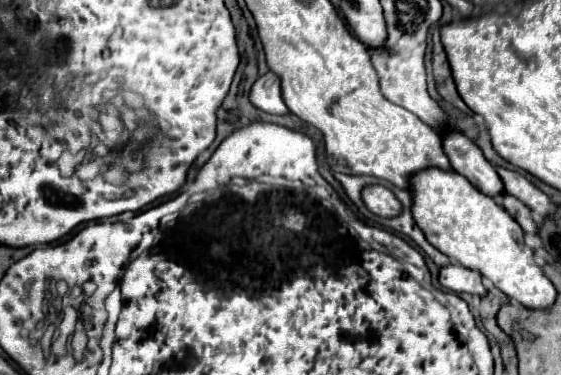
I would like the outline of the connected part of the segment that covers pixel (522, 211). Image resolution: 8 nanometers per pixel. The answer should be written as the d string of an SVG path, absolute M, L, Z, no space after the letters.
M503 191L503 195L501 195L501 203L503 203L503 207L507 209L507 213L523 227L523 231L535 235L535 231L539 229L539 225L531 219L531 213L529 213L527 205L523 205L519 199L511 197L511 195L505 193L505 191Z

